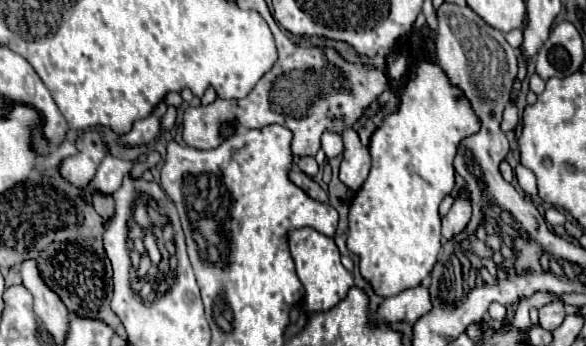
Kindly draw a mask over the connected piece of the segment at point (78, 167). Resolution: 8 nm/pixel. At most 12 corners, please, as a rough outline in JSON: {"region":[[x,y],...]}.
{"region":[[97,132],[77,140],[79,156],[63,160],[61,176],[85,188],[107,148]]}

